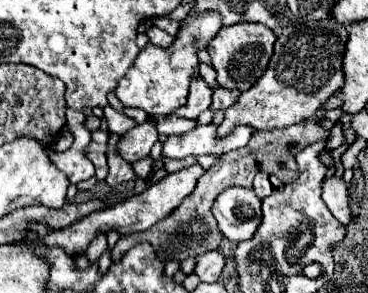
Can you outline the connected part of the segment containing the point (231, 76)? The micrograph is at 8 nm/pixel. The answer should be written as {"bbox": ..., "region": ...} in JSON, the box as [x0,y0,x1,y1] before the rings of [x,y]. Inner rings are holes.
{"bbox":[208,23,276,91],"region":[[[238,23],[230,27],[222,27],[218,35],[208,45],[208,53],[212,57],[212,65],[218,73],[218,85],[226,89],[246,91],[250,89],[266,71],[268,61],[272,57],[276,35],[262,23]]]}

